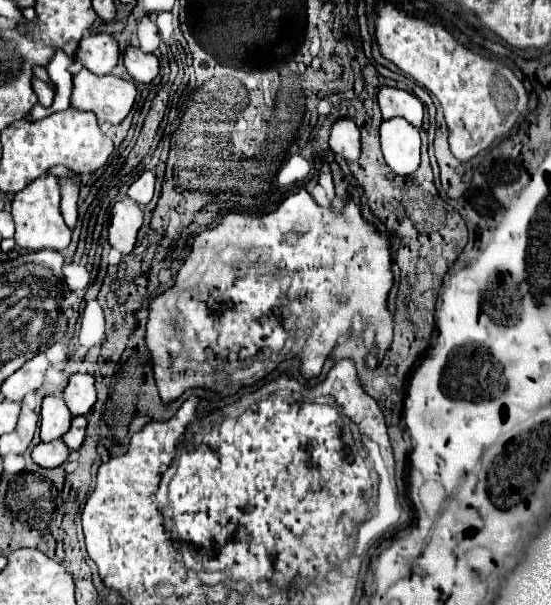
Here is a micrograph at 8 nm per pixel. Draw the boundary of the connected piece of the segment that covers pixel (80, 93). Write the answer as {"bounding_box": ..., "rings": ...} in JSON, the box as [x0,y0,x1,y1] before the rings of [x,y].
{"bounding_box":[70,68,136,124],"rings":[[[82,68],[74,76],[70,104],[76,110],[94,112],[100,122],[120,124],[132,110],[136,100],[136,86],[118,76],[96,76]]]}

